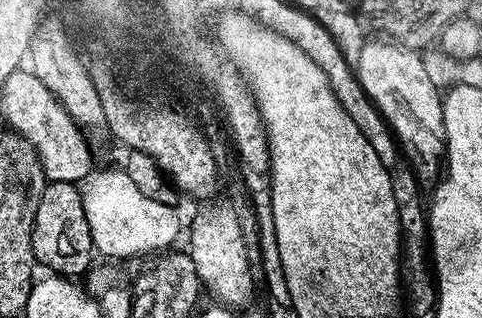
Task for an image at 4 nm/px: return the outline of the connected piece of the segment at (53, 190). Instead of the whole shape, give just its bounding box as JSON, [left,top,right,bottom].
[32,184,92,283]

